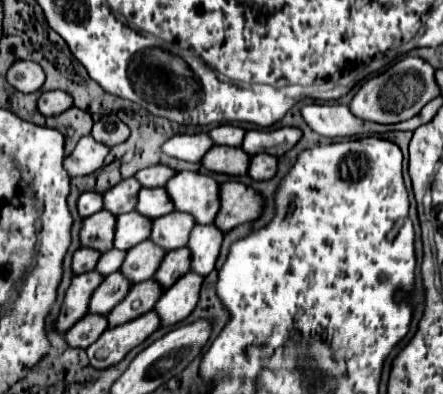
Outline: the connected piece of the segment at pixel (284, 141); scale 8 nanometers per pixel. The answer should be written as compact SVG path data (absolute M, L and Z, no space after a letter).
M277 128L277 130L249 130L243 140L243 150L249 156L255 154L273 154L273 156L283 156L289 152L299 140L303 132L299 128Z

